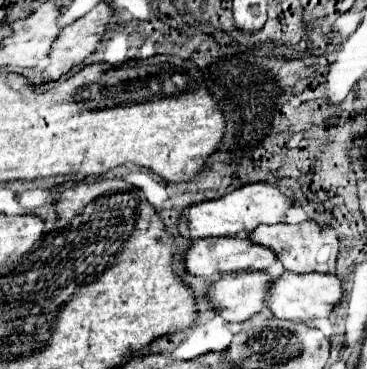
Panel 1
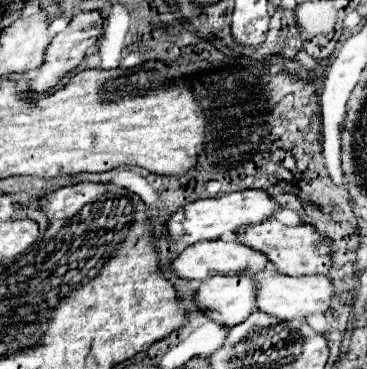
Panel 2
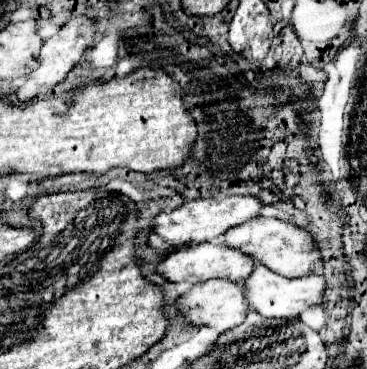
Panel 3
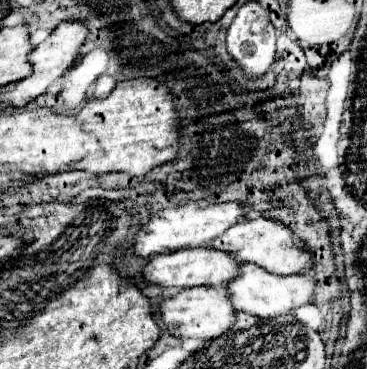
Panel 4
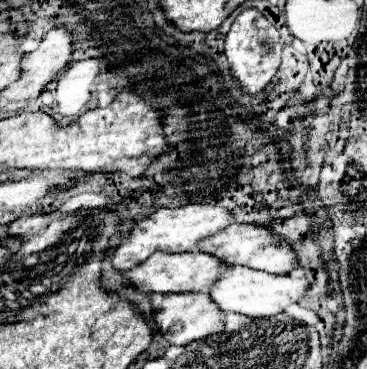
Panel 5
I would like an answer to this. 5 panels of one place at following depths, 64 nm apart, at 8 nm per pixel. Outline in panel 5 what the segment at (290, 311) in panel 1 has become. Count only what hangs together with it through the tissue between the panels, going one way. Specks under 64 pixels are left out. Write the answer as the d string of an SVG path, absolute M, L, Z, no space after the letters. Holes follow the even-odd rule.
M236 266L236 268L228 268L228 272L224 272L224 276L208 292L224 312L238 312L250 318L272 318L282 310L286 310L288 304L302 300L308 288L310 284L304 276L292 276L292 274L276 276L254 268Z

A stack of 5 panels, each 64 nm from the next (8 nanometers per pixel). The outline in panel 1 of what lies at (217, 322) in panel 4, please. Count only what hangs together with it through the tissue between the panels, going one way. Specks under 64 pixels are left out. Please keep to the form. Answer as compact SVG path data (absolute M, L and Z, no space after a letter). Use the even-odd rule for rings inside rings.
M268 272L224 274L210 284L208 296L218 306L220 316L224 316L228 322L240 322L264 308L272 280L274 276Z

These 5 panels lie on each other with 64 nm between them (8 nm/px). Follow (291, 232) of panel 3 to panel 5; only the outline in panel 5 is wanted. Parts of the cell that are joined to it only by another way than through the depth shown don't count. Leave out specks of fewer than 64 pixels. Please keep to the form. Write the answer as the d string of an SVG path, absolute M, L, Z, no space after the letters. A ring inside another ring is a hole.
M234 222L226 230L202 240L198 244L198 248L202 252L218 256L226 264L232 264L232 266L242 264L242 266L264 270L264 272L270 272L270 274L288 274L290 270L294 270L298 266L298 256L290 248L290 244L280 234L276 234L272 228L266 228L266 226L260 226L260 224L238 224L238 222Z

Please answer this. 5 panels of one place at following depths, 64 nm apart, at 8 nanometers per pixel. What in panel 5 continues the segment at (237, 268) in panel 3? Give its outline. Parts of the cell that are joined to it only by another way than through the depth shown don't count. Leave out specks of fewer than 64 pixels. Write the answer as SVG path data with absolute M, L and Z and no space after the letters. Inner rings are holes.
M154 252L146 262L134 266L124 274L126 284L134 284L144 292L202 292L208 290L212 282L220 280L220 272L226 272L228 264L220 264L216 256L208 256L206 252L184 252L184 254L168 254Z

